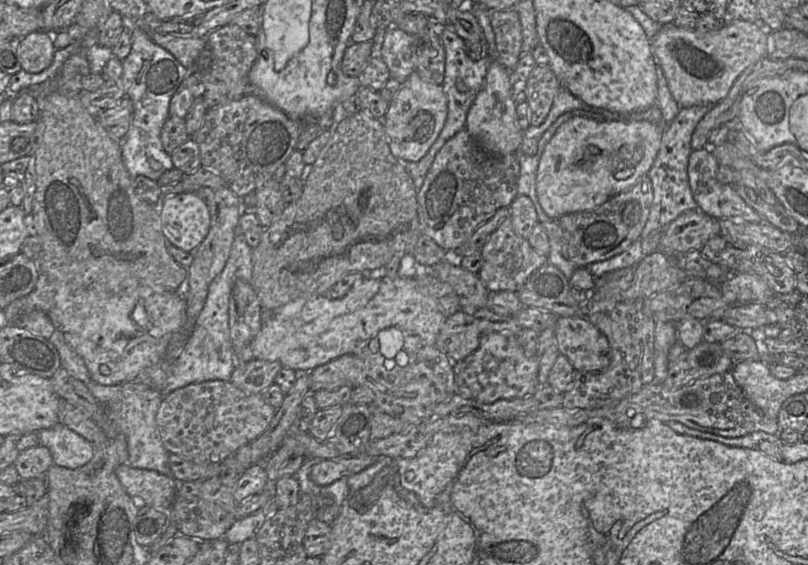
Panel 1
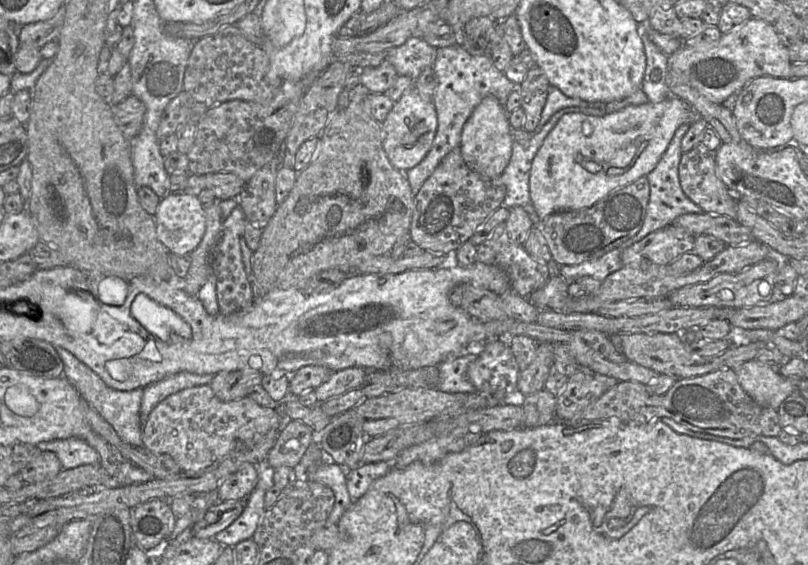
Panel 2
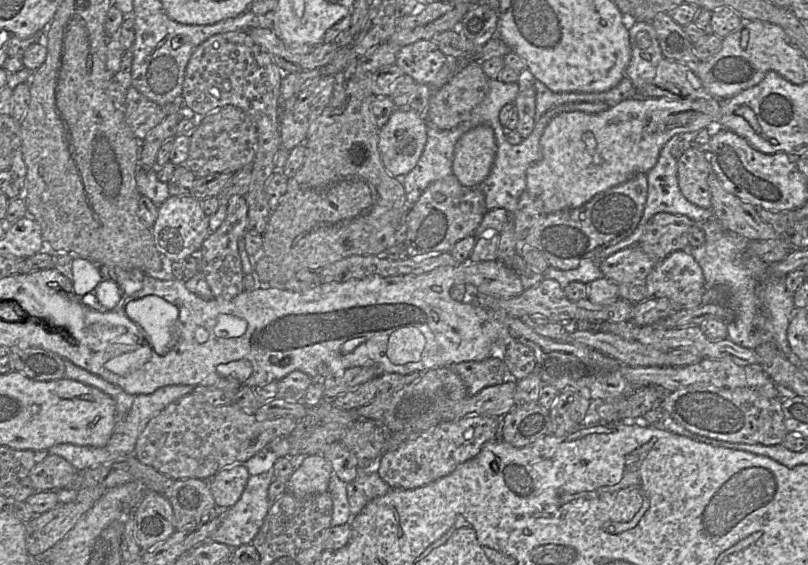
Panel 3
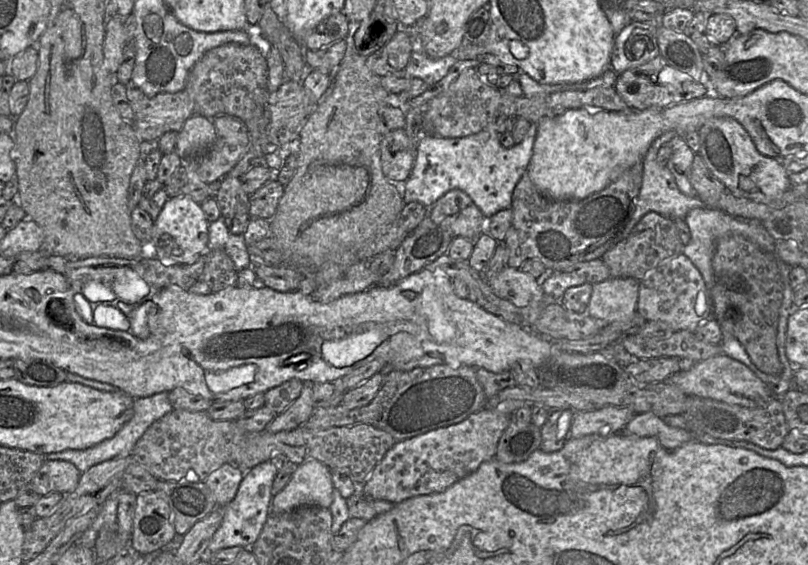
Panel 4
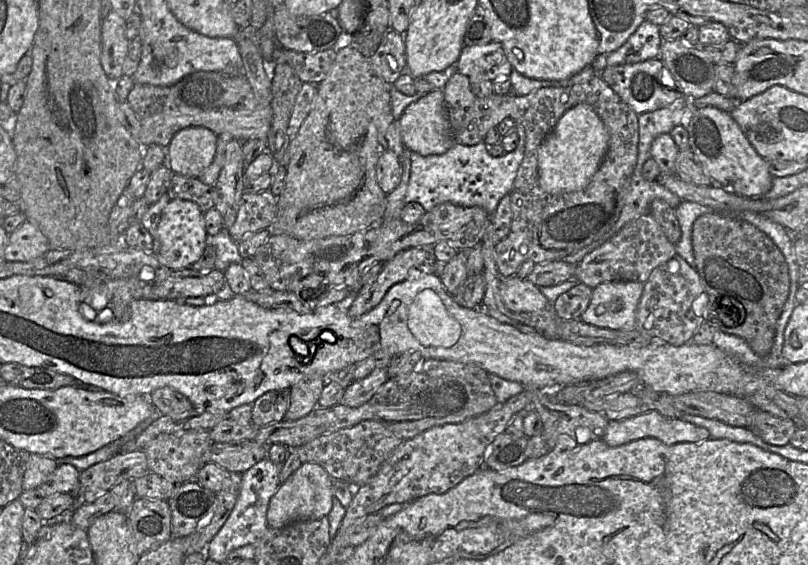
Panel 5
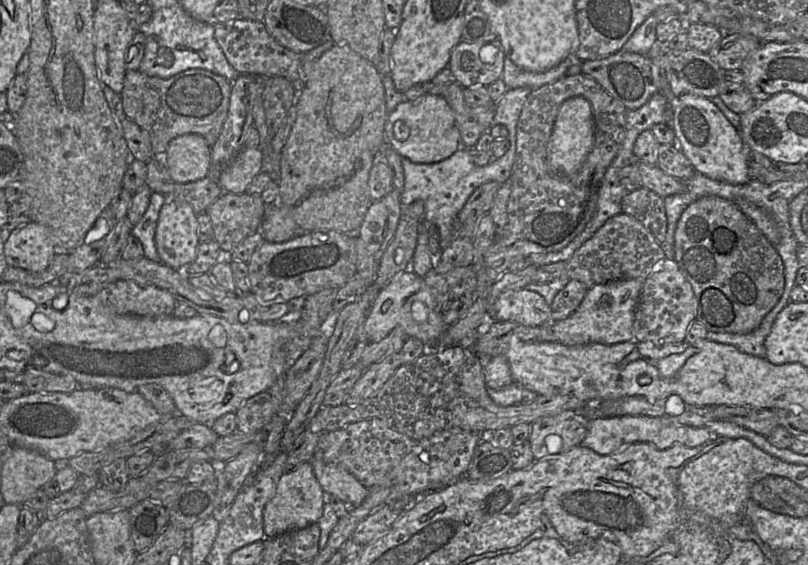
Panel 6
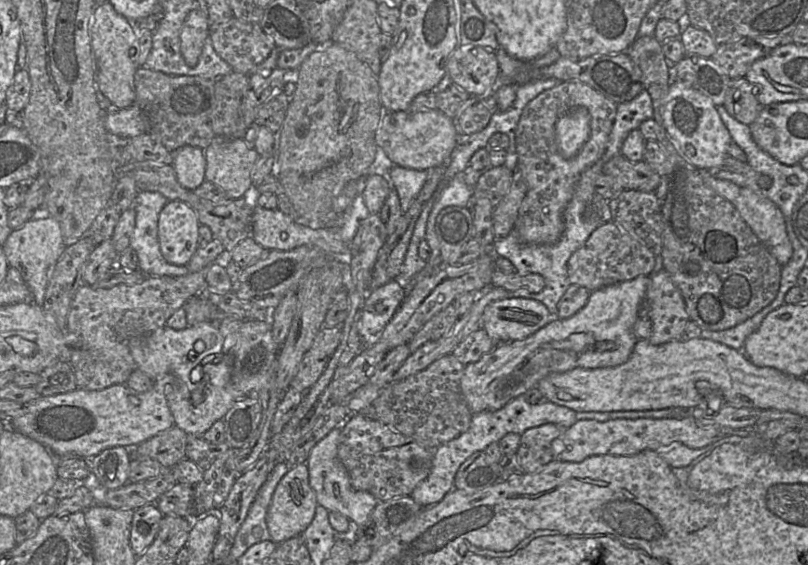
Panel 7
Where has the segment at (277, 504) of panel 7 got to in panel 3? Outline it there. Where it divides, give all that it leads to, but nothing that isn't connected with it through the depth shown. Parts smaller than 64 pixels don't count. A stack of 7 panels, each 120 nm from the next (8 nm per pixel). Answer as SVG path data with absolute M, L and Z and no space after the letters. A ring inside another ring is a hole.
M323 455L306 456L290 475L285 492L293 495L327 492L331 474L331 463Z

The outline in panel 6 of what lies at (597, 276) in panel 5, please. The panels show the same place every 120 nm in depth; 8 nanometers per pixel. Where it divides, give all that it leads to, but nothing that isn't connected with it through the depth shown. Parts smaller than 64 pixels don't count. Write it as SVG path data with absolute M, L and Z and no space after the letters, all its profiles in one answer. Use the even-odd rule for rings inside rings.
M620 213L609 218L606 223L578 248L568 261L540 266L534 283L546 284L567 277L586 285L588 289L608 282L645 278L665 258L662 245L654 235L638 220Z

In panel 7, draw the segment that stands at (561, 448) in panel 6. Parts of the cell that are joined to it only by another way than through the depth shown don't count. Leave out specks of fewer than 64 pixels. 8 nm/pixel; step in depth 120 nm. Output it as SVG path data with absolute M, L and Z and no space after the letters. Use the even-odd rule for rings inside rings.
M546 423L525 430L521 434L516 451L520 473L534 473L552 462L556 455L552 452L552 442L559 438L564 429L553 423Z

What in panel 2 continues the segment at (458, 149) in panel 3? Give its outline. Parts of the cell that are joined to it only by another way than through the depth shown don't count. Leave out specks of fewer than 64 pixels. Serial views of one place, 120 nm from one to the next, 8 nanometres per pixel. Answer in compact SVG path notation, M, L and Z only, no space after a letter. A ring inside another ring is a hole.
M488 95L473 110L463 127L459 146L461 156L470 170L484 178L498 178L511 158L514 130L510 126L508 114L495 96Z

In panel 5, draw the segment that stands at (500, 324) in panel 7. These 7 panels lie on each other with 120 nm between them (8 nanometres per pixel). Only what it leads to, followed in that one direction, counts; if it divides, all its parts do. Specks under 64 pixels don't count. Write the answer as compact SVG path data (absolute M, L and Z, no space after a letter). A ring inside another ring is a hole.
M516 275L501 279L500 295L505 307L515 313L536 312L550 306L538 286Z

